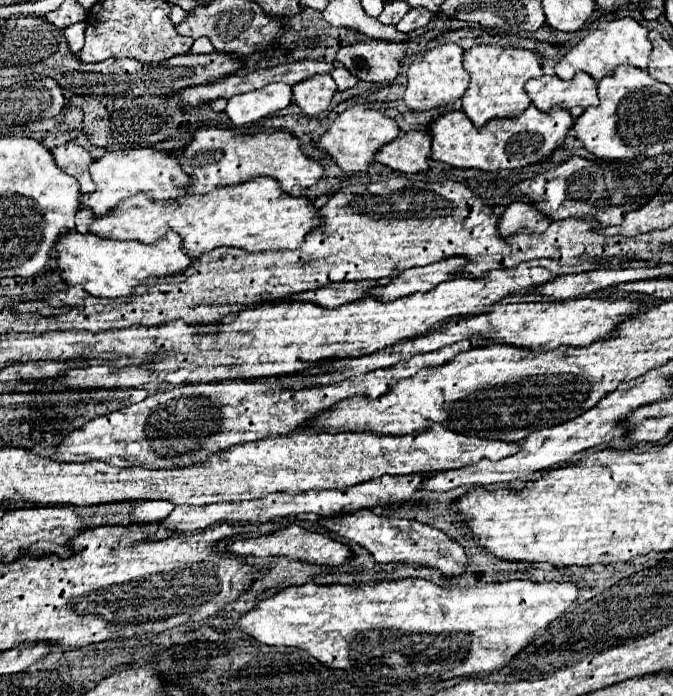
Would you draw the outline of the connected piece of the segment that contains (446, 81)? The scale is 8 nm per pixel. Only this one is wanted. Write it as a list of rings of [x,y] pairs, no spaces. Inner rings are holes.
[[[445,43],[427,51],[421,59],[411,63],[411,67],[407,69],[407,79],[409,83],[403,99],[405,105],[415,113],[431,111],[435,107],[443,107],[461,99],[469,87],[469,73],[463,67],[463,49],[455,43]]]

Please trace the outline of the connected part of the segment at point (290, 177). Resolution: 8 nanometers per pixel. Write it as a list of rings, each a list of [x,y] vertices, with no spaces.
[[[199,127],[193,141],[177,155],[183,169],[195,179],[189,193],[211,193],[221,187],[241,185],[253,177],[273,177],[279,181],[285,193],[291,193],[295,185],[315,185],[325,177],[325,167],[307,157],[301,149],[299,137],[289,131],[271,131],[255,135],[237,135],[231,129]]]

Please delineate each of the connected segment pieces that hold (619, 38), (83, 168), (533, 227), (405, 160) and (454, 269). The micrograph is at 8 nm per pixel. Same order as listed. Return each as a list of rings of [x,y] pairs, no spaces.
[[[623,17],[615,21],[605,21],[599,23],[599,27],[581,39],[557,65],[555,65],[555,75],[561,79],[573,79],[577,71],[589,73],[595,81],[601,81],[603,77],[611,75],[619,65],[633,65],[639,69],[647,69],[649,65],[649,55],[653,51],[653,45],[649,41],[649,29],[641,27],[633,17]]]
[[[67,143],[67,145],[51,149],[51,153],[55,157],[55,163],[67,175],[73,175],[79,181],[81,193],[93,193],[95,191],[95,185],[89,177],[89,165],[93,163],[93,159],[85,147],[79,147],[75,143]]]
[[[515,201],[507,205],[503,215],[499,217],[497,231],[503,239],[507,239],[519,231],[543,233],[549,227],[549,223],[551,221],[547,221],[547,217],[539,217],[539,213],[535,213],[535,209],[527,205],[527,201]]]
[[[407,131],[385,145],[375,159],[401,173],[419,173],[429,169],[429,155],[431,135],[427,131]]]
[[[457,255],[457,257],[449,257],[445,261],[427,265],[427,267],[407,269],[395,281],[389,281],[387,285],[375,289],[373,295],[383,301],[395,301],[395,299],[401,299],[411,293],[429,291],[429,289],[437,287],[437,283],[455,277],[461,271],[461,267],[465,267],[467,263],[469,261],[465,257]]]

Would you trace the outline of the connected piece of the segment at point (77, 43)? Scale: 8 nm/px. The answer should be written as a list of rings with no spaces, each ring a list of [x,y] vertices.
[[[75,23],[75,25],[67,27],[67,29],[63,31],[63,35],[65,35],[65,41],[67,41],[69,49],[71,49],[71,51],[77,55],[77,53],[81,51],[81,47],[83,47],[83,37],[85,37],[85,23]]]

